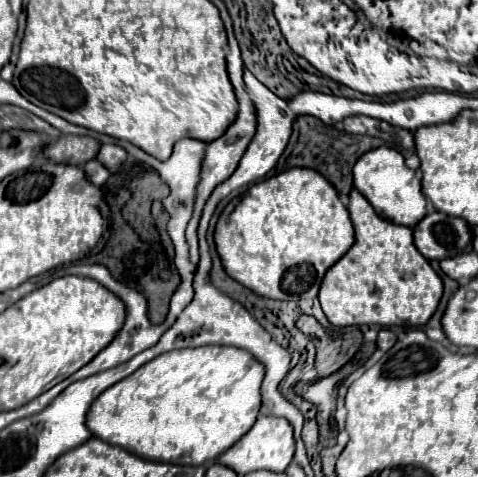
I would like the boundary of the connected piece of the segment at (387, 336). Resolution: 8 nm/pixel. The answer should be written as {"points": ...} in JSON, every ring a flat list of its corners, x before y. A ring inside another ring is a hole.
{"points":[[387,328,379,330,379,334,377,334,377,348,383,350,383,352,387,352,389,346,395,344,395,338,397,338,397,336,395,336,391,330,387,330]]}

